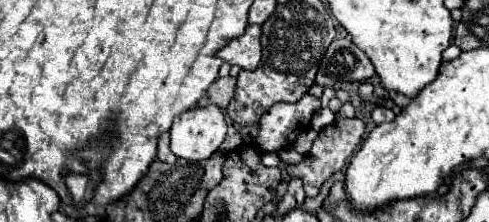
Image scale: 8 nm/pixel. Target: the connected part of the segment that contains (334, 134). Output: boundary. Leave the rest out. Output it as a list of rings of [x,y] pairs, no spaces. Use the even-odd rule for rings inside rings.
[[[335,120],[333,124],[329,124],[323,132],[319,132],[319,138],[315,140],[311,152],[307,154],[307,158],[297,164],[297,166],[289,166],[287,172],[291,176],[299,176],[303,178],[303,184],[305,184],[305,194],[309,198],[315,198],[321,190],[321,184],[331,176],[335,174],[337,170],[341,170],[347,160],[355,154],[357,146],[361,144],[363,140],[363,134],[365,134],[365,122],[363,120]]]

